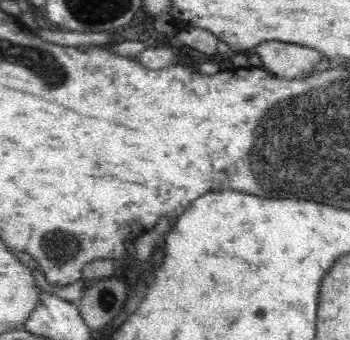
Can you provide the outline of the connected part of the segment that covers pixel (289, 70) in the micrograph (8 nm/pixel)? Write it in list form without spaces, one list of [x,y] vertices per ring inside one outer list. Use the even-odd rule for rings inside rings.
[[[272,40],[260,42],[254,52],[258,54],[264,69],[276,78],[288,80],[300,79],[302,74],[310,74],[322,60],[322,54],[318,50]]]

